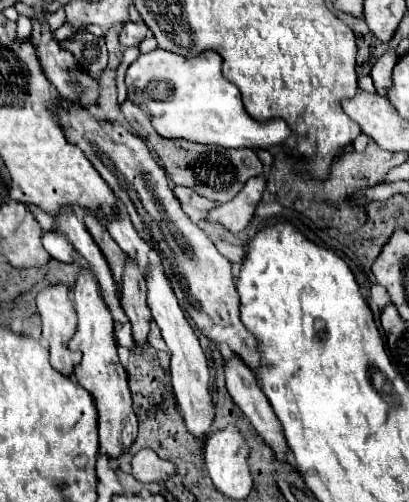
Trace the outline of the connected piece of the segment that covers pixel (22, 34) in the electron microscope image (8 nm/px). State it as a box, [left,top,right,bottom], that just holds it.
[16,17,32,41]

